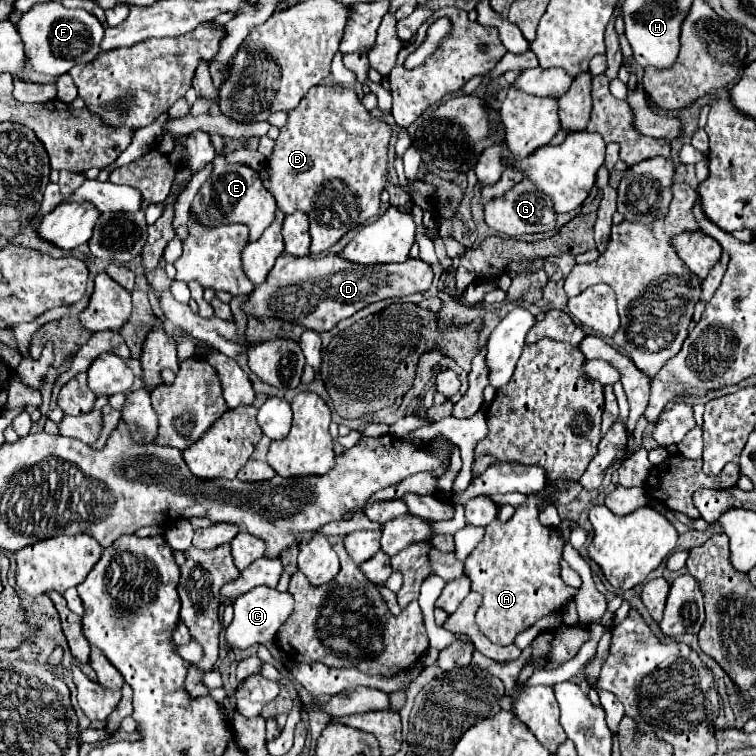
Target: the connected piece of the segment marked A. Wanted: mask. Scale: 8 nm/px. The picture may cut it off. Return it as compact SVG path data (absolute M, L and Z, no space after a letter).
M556 479L550 483L550 495L528 495L528 499L516 507L514 517L508 523L494 519L486 527L484 539L464 561L464 573L470 579L472 591L478 591L484 601L476 613L478 627L496 645L510 645L514 637L532 627L540 617L560 611L568 597L574 597L578 589L570 589L560 579L562 539L558 529L544 527L538 521L540 503L554 503L558 491L566 489L568 479Z

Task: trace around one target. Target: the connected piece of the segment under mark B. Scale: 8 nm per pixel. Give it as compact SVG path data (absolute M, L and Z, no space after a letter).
M342 85L312 87L300 101L300 105L288 113L288 121L284 127L280 127L280 135L276 139L272 155L264 163L268 179L262 179L262 185L274 195L276 205L284 215L290 215L294 211L304 211L308 215L312 255L328 251L342 235L368 223L372 217L378 215L380 193L384 191L388 179L386 161L390 135L392 127L376 119L362 107L354 87Z

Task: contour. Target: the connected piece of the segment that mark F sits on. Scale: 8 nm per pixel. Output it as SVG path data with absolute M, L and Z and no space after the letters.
M48 1L34 5L18 23L18 33L24 41L26 57L38 73L60 77L68 73L74 65L90 63L98 57L98 43L102 41L104 27L100 21L82 9L66 9L58 1Z

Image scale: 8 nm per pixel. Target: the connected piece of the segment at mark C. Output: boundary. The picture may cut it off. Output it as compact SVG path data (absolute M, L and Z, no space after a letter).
M254 587L254 591L248 591L248 595L240 595L234 601L234 619L232 619L232 623L224 631L224 635L226 635L226 649L230 649L230 651L244 651L244 649L252 647L252 645L260 643L260 645L264 645L272 653L272 657L276 661L280 661L288 670L292 670L295 665L294 659L292 662L283 651L274 645L276 631L288 619L292 609L294 609L294 599L290 597L290 593L280 593L280 591L270 589L270 587Z

